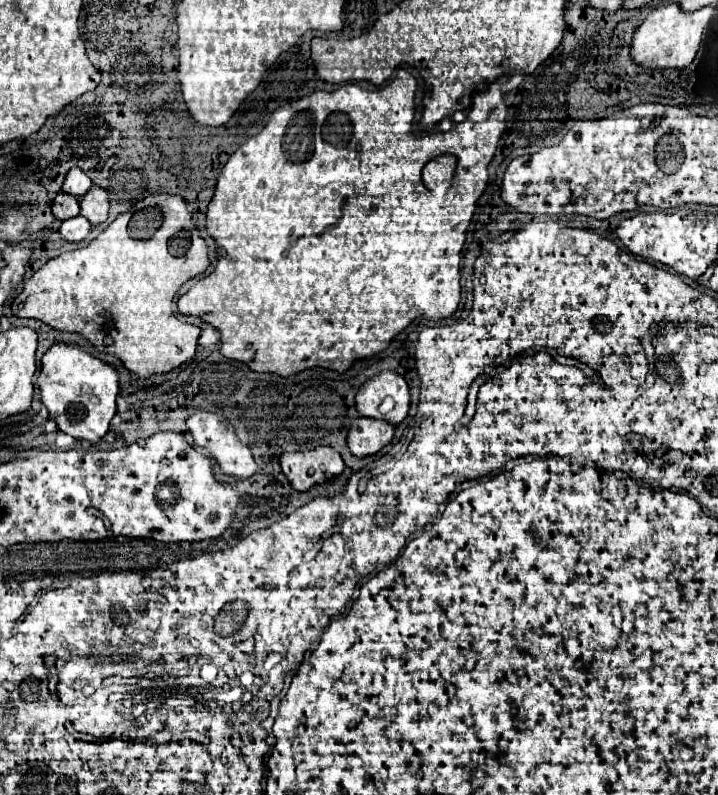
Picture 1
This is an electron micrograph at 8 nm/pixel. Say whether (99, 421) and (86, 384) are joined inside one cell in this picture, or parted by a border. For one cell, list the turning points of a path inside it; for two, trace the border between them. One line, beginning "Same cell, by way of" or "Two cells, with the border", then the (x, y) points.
Same cell, by way of (89, 403)

